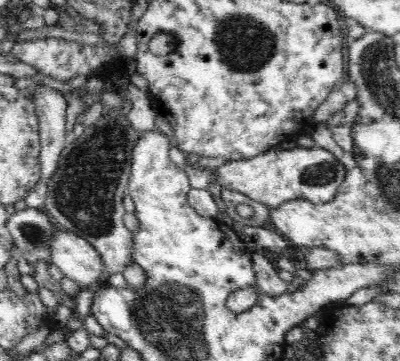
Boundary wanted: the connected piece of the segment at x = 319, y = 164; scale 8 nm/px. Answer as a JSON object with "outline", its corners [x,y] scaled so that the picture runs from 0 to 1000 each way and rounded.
{"outline":[[[743,404],[733,413],[678,410],[623,440],[560,446],[560,454],[518,476],[468,454],[460,465],[475,501],[475,518],[518,524],[528,501],[540,496],[555,524],[580,521],[600,529],[665,568],[675,579],[693,573],[708,554],[770,551],[778,562],[823,562],[838,551],[843,529],[870,476],[838,432],[793,404],[763,410]]]}

